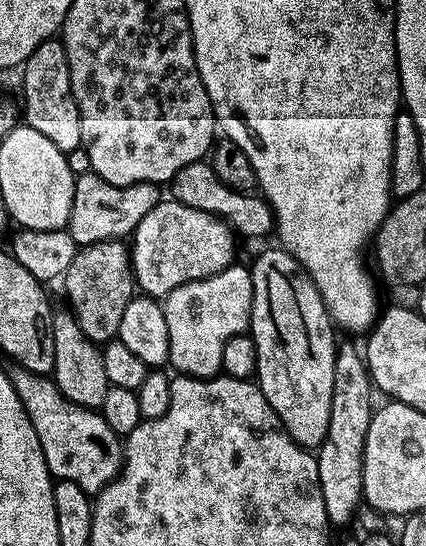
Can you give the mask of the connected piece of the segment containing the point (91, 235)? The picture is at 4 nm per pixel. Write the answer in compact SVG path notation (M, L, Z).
M90 170L87 174L74 179L67 230L79 246L128 237L139 226L141 219L159 203L157 192L159 188L156 184L115 186Z

